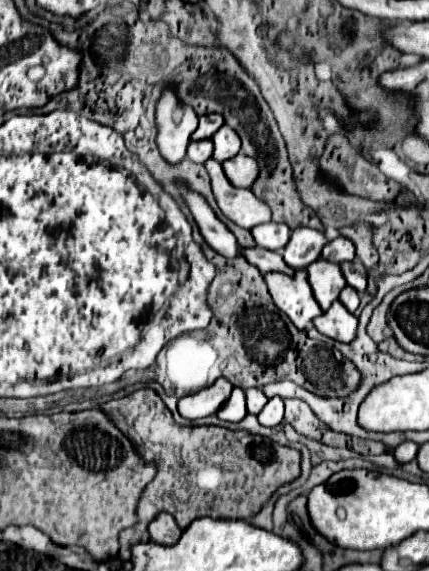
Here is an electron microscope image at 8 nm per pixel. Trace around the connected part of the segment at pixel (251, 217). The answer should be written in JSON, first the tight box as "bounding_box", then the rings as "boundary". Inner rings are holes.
{"bounding_box":[205,158,271,230],"boundary":[[[209,158],[205,162],[205,168],[211,176],[211,188],[213,188],[217,206],[231,222],[235,222],[237,226],[247,228],[247,230],[257,224],[271,222],[269,206],[265,206],[265,202],[259,200],[251,190],[235,188],[227,180],[227,176],[217,160]]]}

